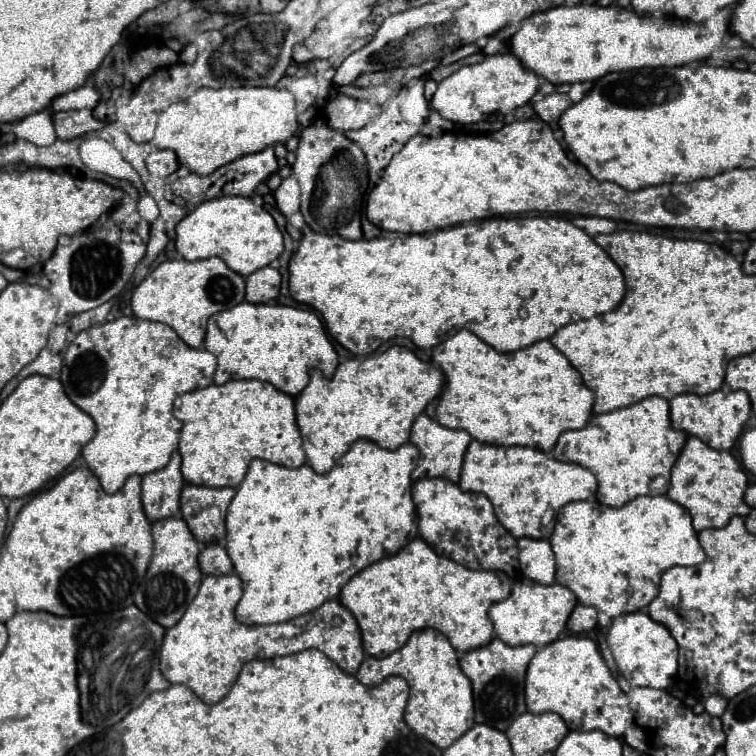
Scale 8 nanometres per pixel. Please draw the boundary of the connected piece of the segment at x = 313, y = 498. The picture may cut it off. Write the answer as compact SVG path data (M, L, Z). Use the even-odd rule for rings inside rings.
M367 439L355 441L353 447L341 457L341 463L335 465L329 473L323 473L323 475L315 473L307 465L289 469L289 467L275 465L275 463L269 463L269 461L263 461L263 459L253 459L251 465L249 465L249 471L247 471L247 475L243 479L243 483L237 487L237 495L233 497L233 501L231 501L229 509L227 509L227 517L225 517L225 523L227 523L227 543L225 543L225 549L227 549L227 555L233 561L235 573L243 581L243 597L241 597L241 601L235 607L237 619L241 623L245 623L245 625L267 625L267 623L291 621L291 619L295 619L299 615L315 611L327 599L337 597L341 587L355 573L359 573L367 565L371 565L371 563L375 563L375 561L379 561L379 559L383 559L383 557L387 557L391 553L397 553L413 537L417 537L417 513L415 513L415 505L413 505L413 499L411 499L411 491L409 491L411 489L411 471L415 469L417 459L419 459L419 451L417 451L417 447L413 447L413 443L405 443L399 449L389 451L389 449L383 449L377 443L367 441Z

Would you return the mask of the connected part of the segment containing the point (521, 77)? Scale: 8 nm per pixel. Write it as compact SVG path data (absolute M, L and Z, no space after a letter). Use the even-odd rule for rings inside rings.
M513 53L487 55L485 61L477 65L463 65L459 71L443 79L433 95L433 109L455 123L477 123L483 121L489 113L511 113L513 109L529 103L539 91L539 77L533 71L521 67L519 59Z

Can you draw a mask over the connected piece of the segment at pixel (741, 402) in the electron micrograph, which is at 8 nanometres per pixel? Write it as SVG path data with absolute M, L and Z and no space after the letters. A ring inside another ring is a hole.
M727 387L717 389L709 395L681 393L669 401L669 407L671 407L673 429L685 431L687 435L697 435L701 441L709 443L709 447L713 449L731 449L751 415L749 395L745 391L733 391Z

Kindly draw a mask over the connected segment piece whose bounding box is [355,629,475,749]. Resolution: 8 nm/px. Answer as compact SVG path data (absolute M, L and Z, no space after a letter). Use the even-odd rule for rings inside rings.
M437 629L415 631L401 649L385 657L365 657L355 677L363 685L371 687L375 683L381 683L389 675L401 675L403 679L407 679L411 687L409 707L405 711L405 723L415 733L429 739L437 747L441 749L449 747L457 737L461 737L473 725L475 711L473 711L471 681L461 671L457 653L451 647L449 639Z

